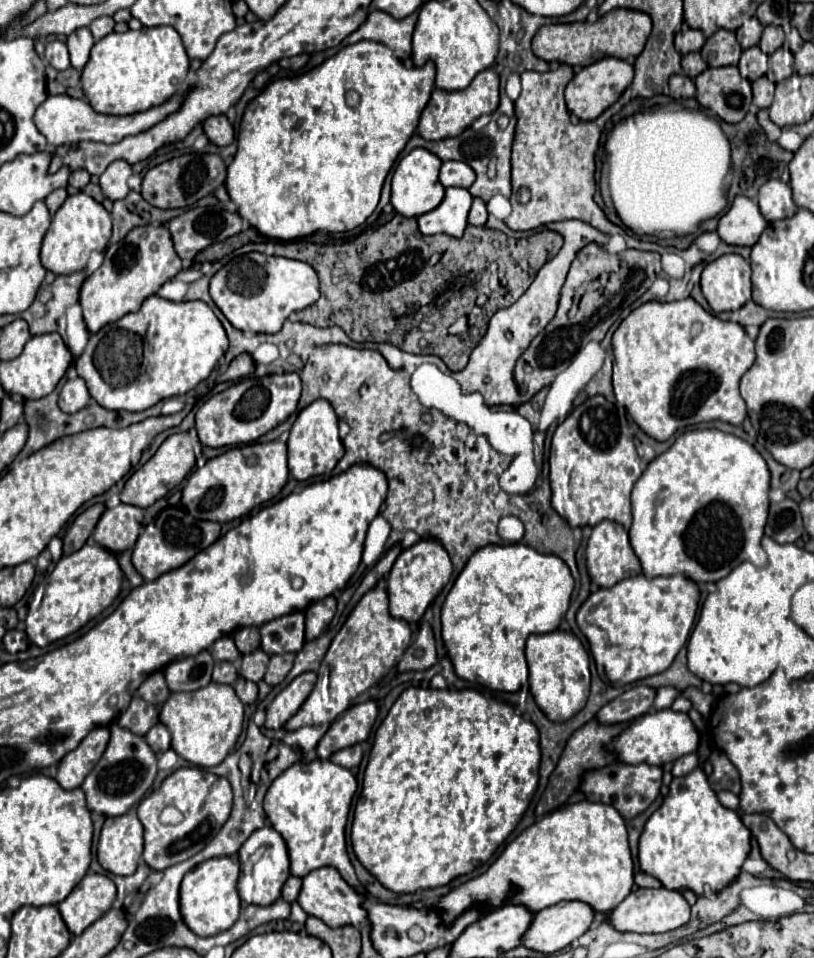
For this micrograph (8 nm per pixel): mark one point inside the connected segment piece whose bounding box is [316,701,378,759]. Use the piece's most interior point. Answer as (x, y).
(354, 726)

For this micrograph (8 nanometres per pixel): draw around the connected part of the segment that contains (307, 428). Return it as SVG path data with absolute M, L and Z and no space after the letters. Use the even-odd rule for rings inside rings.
M316 399L310 407L302 409L290 429L288 439L288 467L290 475L298 481L306 481L316 475L330 473L344 455L344 445L338 437L338 417L326 399Z

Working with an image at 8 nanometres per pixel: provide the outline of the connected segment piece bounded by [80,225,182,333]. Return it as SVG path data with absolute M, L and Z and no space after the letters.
M164 225L134 227L120 243L106 249L104 263L82 285L80 305L88 331L96 333L106 323L114 323L122 315L138 311L142 301L154 295L180 269L182 261L176 255L170 231Z

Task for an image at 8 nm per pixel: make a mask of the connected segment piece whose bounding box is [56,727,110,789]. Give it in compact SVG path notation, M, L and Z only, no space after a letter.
M96 727L96 729L92 729L80 741L80 745L74 751L70 751L60 761L56 781L64 789L76 789L76 787L80 787L82 781L86 779L86 775L94 769L94 765L102 757L102 753L104 753L104 749L108 745L108 739L110 739L108 727Z

